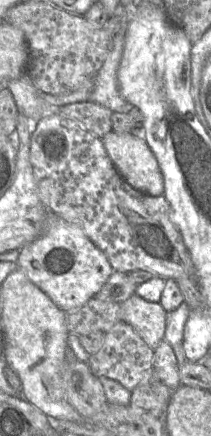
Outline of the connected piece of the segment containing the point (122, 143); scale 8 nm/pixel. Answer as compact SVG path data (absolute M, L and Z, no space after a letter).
M111 131L101 140L116 170L132 188L150 196L164 194L161 170L143 137Z

